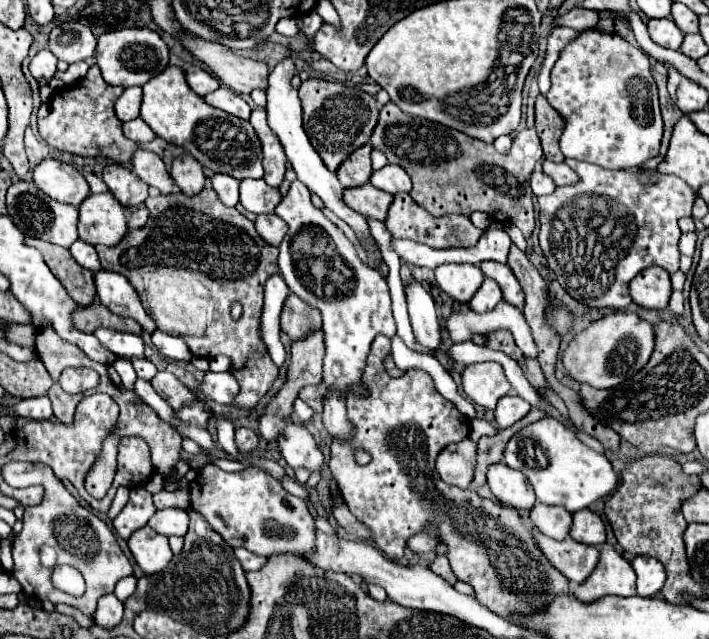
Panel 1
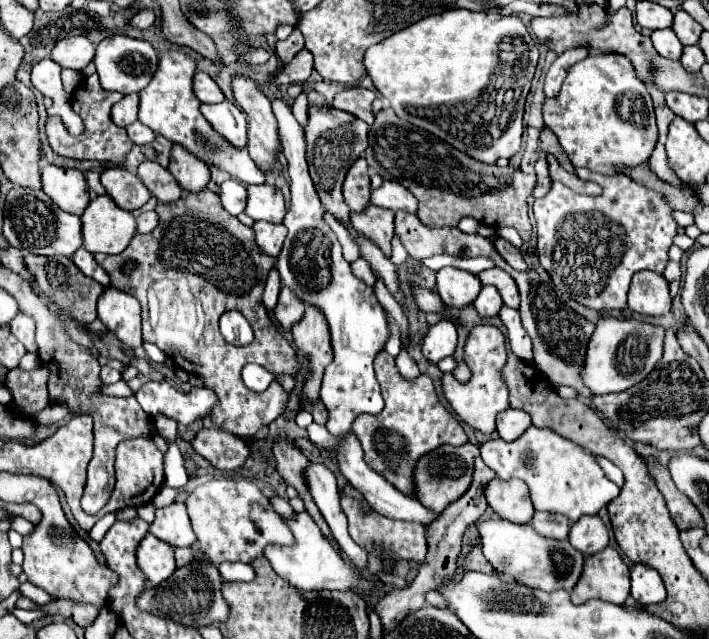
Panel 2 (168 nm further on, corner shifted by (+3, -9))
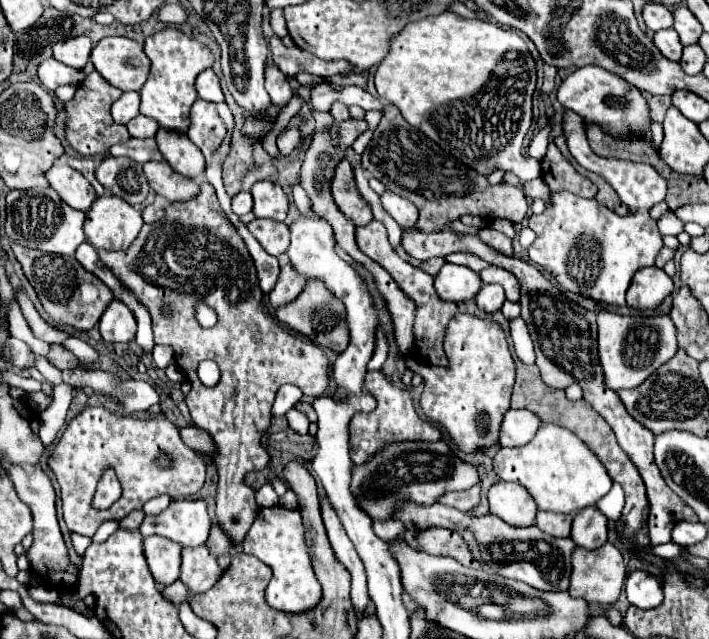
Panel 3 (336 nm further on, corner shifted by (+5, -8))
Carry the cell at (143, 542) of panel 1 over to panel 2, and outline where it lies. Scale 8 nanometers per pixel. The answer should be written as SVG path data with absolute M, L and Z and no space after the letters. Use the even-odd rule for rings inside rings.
M147 533L137 547L137 565L153 585L159 585L175 571L173 547Z

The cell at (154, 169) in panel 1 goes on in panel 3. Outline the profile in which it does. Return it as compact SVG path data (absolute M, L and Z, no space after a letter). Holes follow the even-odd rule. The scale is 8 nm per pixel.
M147 162L143 172L149 186L169 202L185 202L199 194L199 184L171 170L167 162Z

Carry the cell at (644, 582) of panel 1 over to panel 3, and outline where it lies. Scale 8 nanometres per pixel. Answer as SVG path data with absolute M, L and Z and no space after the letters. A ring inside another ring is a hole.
M635 570L627 576L625 594L631 606L655 608L663 602L663 588L659 580L643 570Z

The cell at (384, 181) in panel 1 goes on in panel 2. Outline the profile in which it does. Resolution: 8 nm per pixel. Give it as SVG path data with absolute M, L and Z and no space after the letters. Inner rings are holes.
M385 179L381 187L371 191L371 203L391 211L399 211L399 209L409 213L417 211L417 199L411 195L411 191L401 187L401 183L395 183L389 179Z

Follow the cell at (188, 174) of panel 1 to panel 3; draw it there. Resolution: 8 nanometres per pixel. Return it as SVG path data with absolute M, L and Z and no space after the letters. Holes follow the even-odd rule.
M159 128L155 134L155 140L157 140L159 152L175 172L193 180L203 176L205 158L201 150L187 138L187 134Z

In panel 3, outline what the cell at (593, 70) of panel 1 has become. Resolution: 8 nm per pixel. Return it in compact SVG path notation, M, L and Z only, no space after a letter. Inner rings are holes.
M585 66L571 72L561 84L557 98L565 108L577 112L587 122L601 124L603 130L613 136L629 136L629 134L645 136L649 132L651 118L643 94L637 88L623 82L613 72L607 72L599 66Z

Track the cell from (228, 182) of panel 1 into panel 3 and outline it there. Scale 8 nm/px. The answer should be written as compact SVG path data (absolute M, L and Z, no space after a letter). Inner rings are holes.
M239 192L233 196L233 212L243 216L243 214L249 214L253 210L253 198L251 198L251 192Z

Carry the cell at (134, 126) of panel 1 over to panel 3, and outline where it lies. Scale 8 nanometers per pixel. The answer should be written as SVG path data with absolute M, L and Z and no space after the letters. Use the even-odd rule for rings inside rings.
M143 114L135 116L135 118L127 124L127 130L129 130L129 134L131 134L133 138L149 138L149 136L155 136L157 128L159 128L157 122L151 120L151 118L147 118L147 116L143 116Z

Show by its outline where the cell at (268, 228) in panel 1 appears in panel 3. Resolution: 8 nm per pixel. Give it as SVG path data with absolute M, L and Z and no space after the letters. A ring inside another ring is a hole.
M255 218L247 224L249 232L259 240L265 252L271 256L281 256L289 248L289 228L283 222L269 218Z

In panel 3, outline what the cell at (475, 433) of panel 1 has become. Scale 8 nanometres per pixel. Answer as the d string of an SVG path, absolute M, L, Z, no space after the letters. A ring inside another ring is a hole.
M541 424L535 438L521 448L499 448L493 460L493 468L501 476L501 480L519 482L523 488L527 488L527 492L537 502L539 510L561 512L561 514L573 514L573 512L579 512L581 508L595 506L597 500L603 498L611 490L611 484L613 484L609 474L605 472L605 466L597 460L597 456L575 434L555 424Z

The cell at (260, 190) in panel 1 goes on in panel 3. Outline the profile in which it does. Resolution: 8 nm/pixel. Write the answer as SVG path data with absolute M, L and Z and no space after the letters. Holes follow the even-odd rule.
M263 180L263 182L255 182L251 188L255 206L253 206L253 214L257 218L273 218L283 222L289 210L289 200L287 194L283 192L283 188L275 182Z

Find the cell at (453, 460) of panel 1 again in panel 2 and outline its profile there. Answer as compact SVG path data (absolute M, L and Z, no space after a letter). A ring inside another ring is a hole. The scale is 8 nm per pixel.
M465 443L461 447L451 447L443 445L425 457L419 459L415 467L415 491L417 499L423 503L423 507L431 507L437 515L443 513L443 509L459 499L467 487L471 485L471 475L473 475L473 457L479 455L479 449L473 443Z

